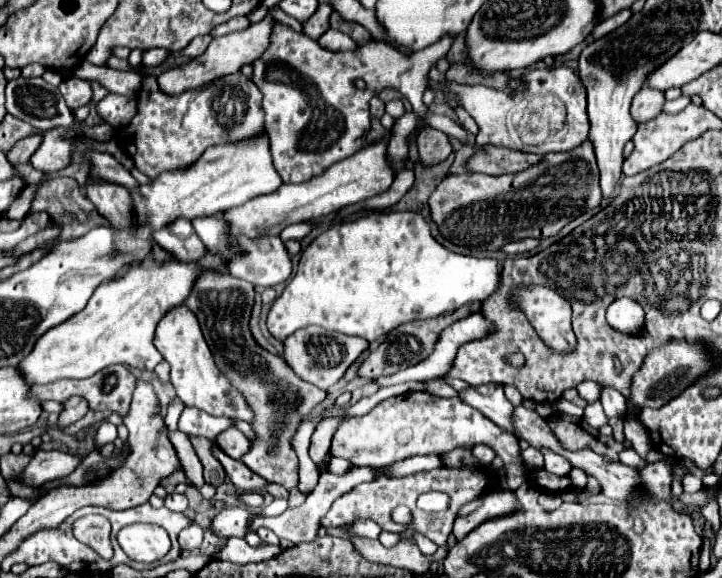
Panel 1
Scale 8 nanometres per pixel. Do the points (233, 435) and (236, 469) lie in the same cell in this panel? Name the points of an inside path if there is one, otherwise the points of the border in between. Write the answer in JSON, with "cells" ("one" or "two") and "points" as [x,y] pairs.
{"cells":"two","points":[[214,446],[218,446],[220,450],[223,450],[223,453],[226,453],[229,457],[232,457],[234,460],[241,460]]}

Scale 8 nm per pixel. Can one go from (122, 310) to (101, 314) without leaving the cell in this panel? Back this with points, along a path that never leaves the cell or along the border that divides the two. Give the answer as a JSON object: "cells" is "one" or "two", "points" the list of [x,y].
{"cells":"one","points":[[111,310]]}

